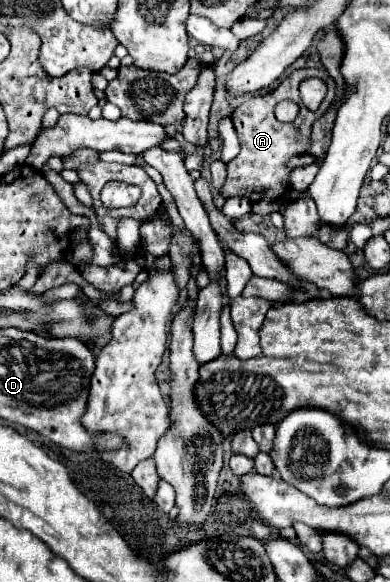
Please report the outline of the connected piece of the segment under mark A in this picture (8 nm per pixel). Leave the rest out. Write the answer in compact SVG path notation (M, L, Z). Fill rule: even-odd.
M295 69L275 91L271 91L267 95L251 97L245 103L241 103L239 107L235 107L235 111L231 113L231 121L235 125L235 131L237 131L237 137L239 137L239 143L241 143L241 151L235 159L231 159L227 163L227 179L225 179L225 183L219 191L225 199L241 195L241 197L247 197L251 203L257 203L257 201L263 201L263 199L279 201L281 197L285 197L289 193L291 169L287 167L287 163L293 157L307 153L307 149L311 147L311 127L329 107L329 85L335 85L335 83L333 83L333 79L329 77L327 71ZM307 77L319 77L327 83L327 97L323 99L321 107L315 113L305 109L305 105L299 99L299 91L297 91L299 83ZM283 99L295 101L299 105L299 115L293 123L281 123L281 121L277 121L277 117L273 113L275 105Z

